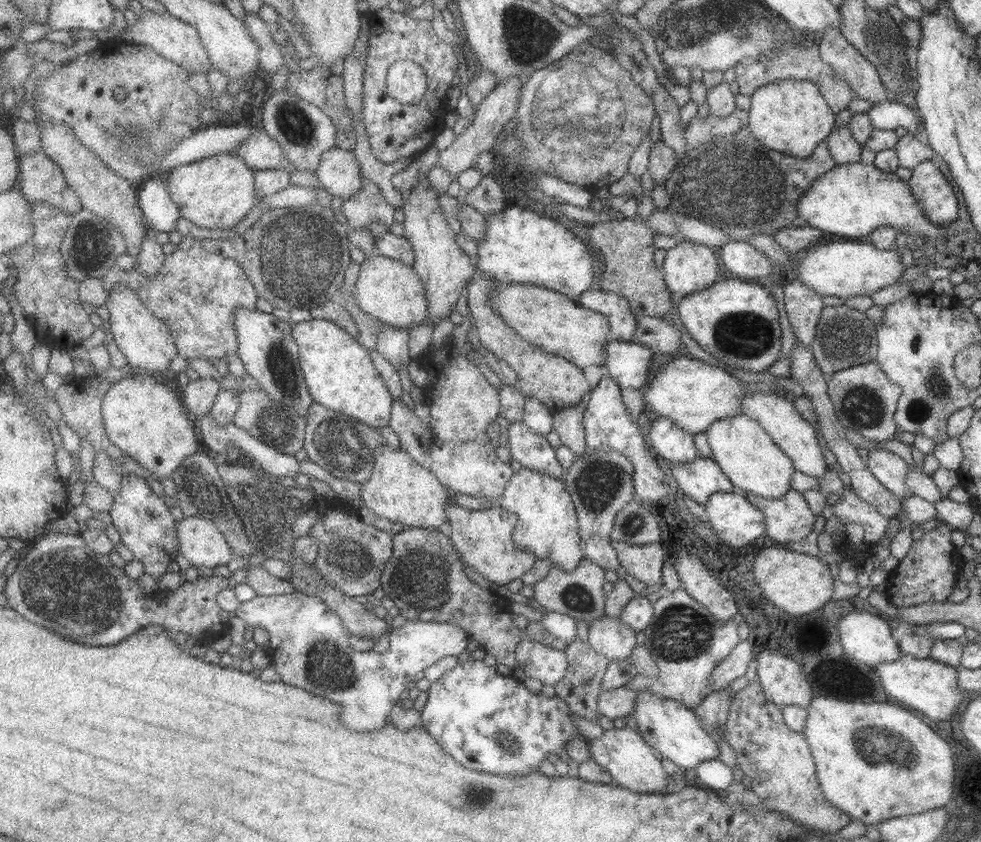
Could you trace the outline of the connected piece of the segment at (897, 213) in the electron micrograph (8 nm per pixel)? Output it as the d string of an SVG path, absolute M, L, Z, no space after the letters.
M837 164L820 175L811 187L799 198L797 214L808 226L819 228L830 234L859 239L868 236L875 228L893 226L913 237L942 238L943 224L925 218L919 202L911 193L908 179L895 172L882 172L873 164Z

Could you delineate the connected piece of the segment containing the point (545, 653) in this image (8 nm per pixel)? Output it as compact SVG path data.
M526 637L519 644L517 657L526 676L555 687L565 679L570 668L569 654L542 640Z

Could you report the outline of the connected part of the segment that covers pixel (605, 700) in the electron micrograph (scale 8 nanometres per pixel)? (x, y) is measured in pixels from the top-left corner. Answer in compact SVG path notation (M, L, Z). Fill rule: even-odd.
M624 687L601 691L598 697L597 711L601 718L614 721L619 717L627 717L634 712L635 698L642 691L634 691Z

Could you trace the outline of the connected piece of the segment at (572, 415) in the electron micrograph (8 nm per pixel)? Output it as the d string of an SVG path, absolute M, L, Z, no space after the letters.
M587 402L576 404L555 414L555 429L560 433L563 444L568 446L576 456L585 453L585 432L583 416Z

